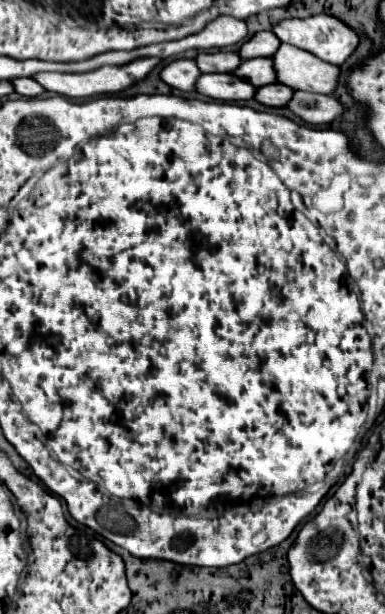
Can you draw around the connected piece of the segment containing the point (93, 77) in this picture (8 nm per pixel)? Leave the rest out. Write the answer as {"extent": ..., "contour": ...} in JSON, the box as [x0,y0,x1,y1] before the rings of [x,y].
{"extent":[33,58,159,98],"contour":[[[137,58],[129,64],[123,66],[101,66],[97,70],[91,72],[83,72],[83,74],[61,74],[61,72],[39,72],[33,76],[33,80],[37,80],[47,92],[55,92],[67,98],[89,98],[89,96],[101,96],[101,94],[113,94],[113,92],[121,92],[125,88],[129,88],[131,84],[135,84],[137,80],[143,80],[153,66],[159,64],[159,58]]]}

